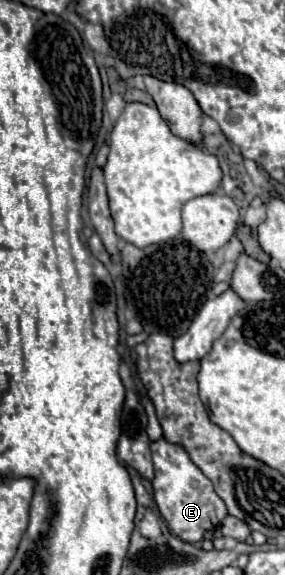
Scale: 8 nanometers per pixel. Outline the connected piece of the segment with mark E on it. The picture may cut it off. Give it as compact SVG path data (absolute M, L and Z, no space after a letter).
M164 438L152 442L152 462L154 500L168 528L184 542L200 542L204 538L204 532L212 530L228 514L224 502L220 502L220 496L212 490L212 482L208 482L208 478L204 478L204 474L200 474L200 470L192 466L192 460L188 458L188 454L184 454L184 450L180 450L180 446L168 444L164 442Z

